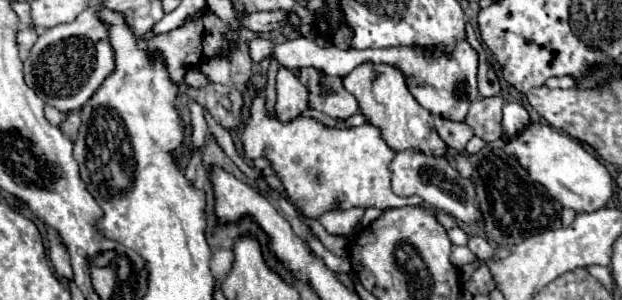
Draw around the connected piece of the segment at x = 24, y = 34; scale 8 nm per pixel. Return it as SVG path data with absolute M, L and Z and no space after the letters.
M26 26L26 28L22 28L18 32L16 40L18 40L18 48L20 48L20 58L22 60L28 58L28 52L32 50L32 44L36 42L36 38L38 38L38 34L36 34L36 28L32 28L32 26Z

